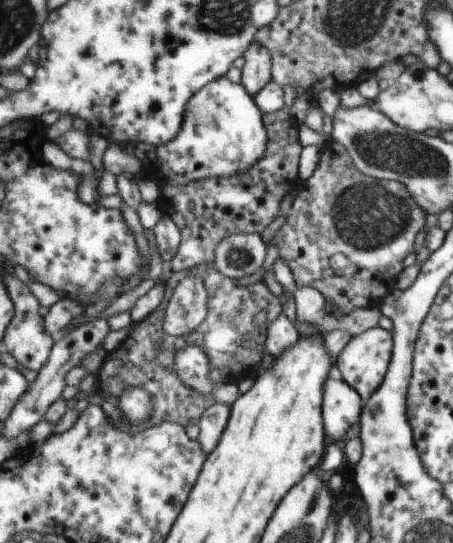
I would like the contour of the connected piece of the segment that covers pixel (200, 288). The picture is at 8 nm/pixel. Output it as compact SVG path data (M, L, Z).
M190 274L178 283L165 309L164 333L182 337L210 316L208 292L203 281L204 278Z

